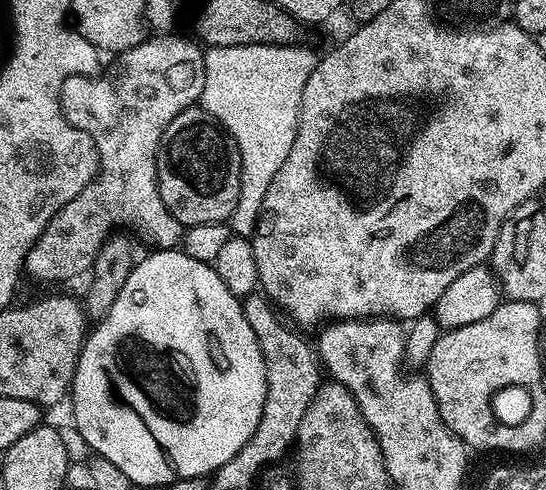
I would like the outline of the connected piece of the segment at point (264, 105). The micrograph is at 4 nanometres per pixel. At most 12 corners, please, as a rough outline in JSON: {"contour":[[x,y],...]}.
{"contour":[[206,49],[201,107],[235,139],[229,221],[255,235],[317,52]]}

